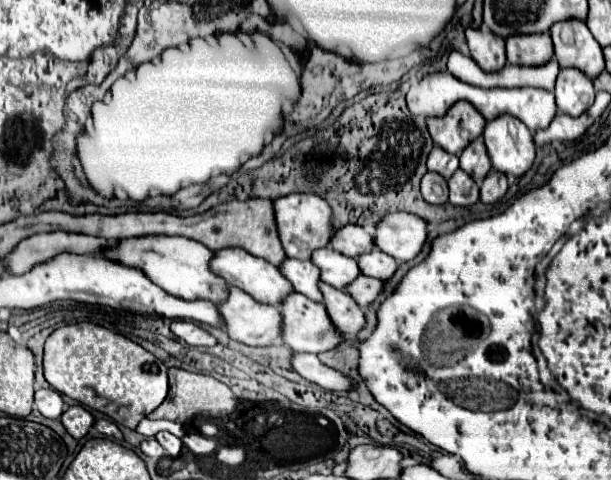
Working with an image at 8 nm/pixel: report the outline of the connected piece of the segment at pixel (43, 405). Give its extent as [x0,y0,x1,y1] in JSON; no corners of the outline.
[34,389,62,419]

